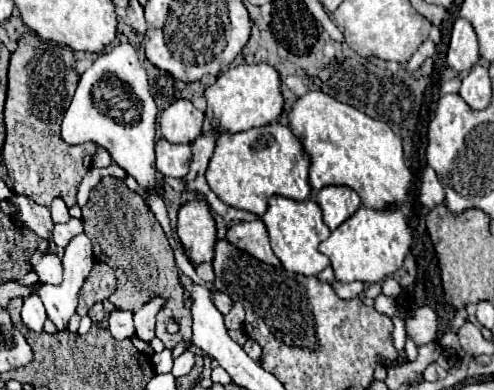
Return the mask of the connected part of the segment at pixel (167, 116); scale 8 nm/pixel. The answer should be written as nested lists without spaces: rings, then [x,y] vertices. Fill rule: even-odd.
[[[180,99],[164,109],[160,117],[160,131],[170,143],[192,143],[202,133],[202,121],[204,113],[190,101]]]

